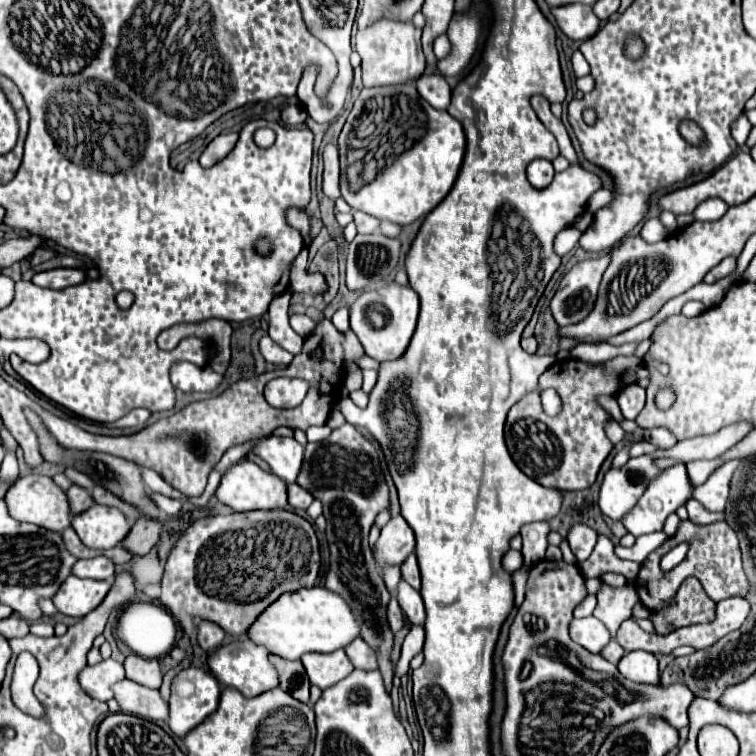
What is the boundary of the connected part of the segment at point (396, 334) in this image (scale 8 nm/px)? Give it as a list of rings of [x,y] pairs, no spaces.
[[[388,282],[380,290],[362,292],[358,300],[350,306],[350,328],[360,338],[364,352],[382,362],[396,360],[404,354],[410,344],[410,338],[416,328],[420,298],[410,286],[402,286],[398,282]]]

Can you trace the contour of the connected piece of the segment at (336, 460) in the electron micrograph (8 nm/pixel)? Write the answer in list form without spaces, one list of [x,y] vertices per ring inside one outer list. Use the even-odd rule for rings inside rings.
[[[340,426],[332,430],[324,442],[306,444],[304,464],[296,482],[324,504],[324,516],[328,522],[326,538],[330,544],[330,572],[324,586],[332,592],[338,592],[352,606],[360,624],[360,636],[376,650],[386,690],[390,690],[394,676],[390,664],[394,634],[386,622],[386,606],[390,594],[380,572],[376,570],[368,544],[368,532],[376,514],[390,506],[388,486],[380,472],[378,450],[354,426]]]

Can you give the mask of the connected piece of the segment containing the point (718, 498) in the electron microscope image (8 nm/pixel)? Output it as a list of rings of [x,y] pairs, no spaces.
[[[730,460],[724,466],[720,466],[702,486],[694,488],[692,498],[696,498],[712,512],[722,512],[726,508],[726,500],[730,498],[730,480],[738,466],[740,460]]]

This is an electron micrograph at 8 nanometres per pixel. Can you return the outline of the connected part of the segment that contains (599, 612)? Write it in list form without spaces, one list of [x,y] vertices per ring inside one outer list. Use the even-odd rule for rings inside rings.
[[[602,586],[598,592],[598,606],[594,610],[594,616],[606,624],[612,638],[616,638],[616,632],[620,624],[632,616],[632,608],[638,604],[638,594],[634,588],[612,588]]]

